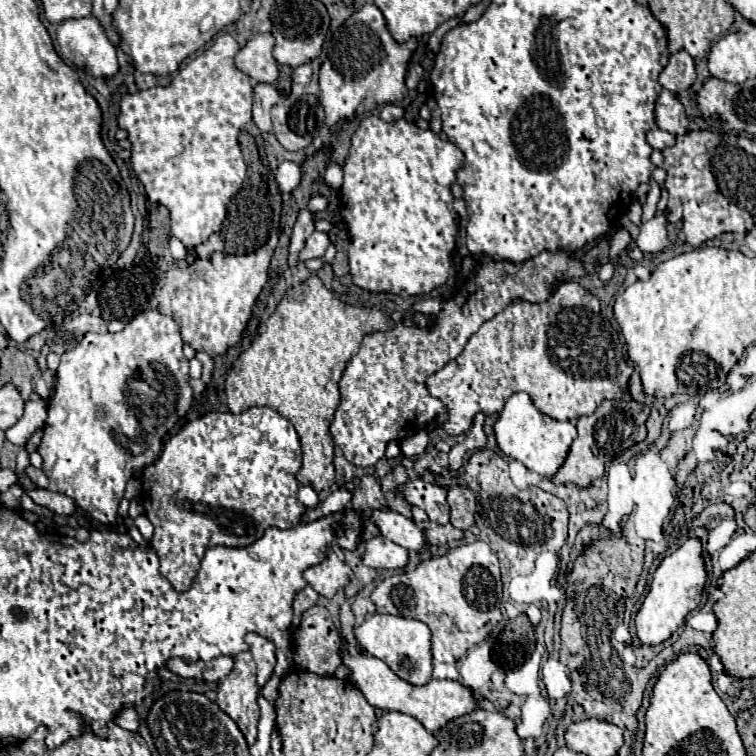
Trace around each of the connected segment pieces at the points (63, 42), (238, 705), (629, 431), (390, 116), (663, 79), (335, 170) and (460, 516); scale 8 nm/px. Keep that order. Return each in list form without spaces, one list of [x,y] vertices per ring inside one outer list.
[[[84,16],[84,18],[70,18],[60,24],[56,24],[56,40],[60,44],[60,56],[74,66],[82,68],[90,76],[100,76],[100,78],[112,78],[118,72],[118,60],[116,60],[116,46],[110,42],[106,36],[104,26],[100,24],[98,18]]]
[[[240,652],[234,658],[234,668],[232,672],[226,676],[226,680],[218,686],[218,700],[220,700],[220,710],[226,712],[242,730],[248,746],[252,746],[256,742],[256,734],[258,734],[258,722],[260,722],[260,708],[258,708],[258,686],[256,686],[256,664],[250,652]]]
[[[622,400],[614,404],[602,402],[594,414],[582,416],[576,424],[578,436],[572,442],[572,448],[568,452],[566,462],[560,466],[560,470],[552,476],[554,482],[562,484],[574,484],[574,486],[588,486],[592,480],[604,476],[604,464],[618,456],[622,450],[630,448],[636,442],[642,442],[646,438],[646,418],[650,408],[646,404],[638,404],[634,400]]]
[[[384,104],[382,110],[380,110],[380,116],[382,116],[386,122],[394,122],[394,120],[398,120],[398,118],[404,116],[404,110],[402,110],[402,106],[398,106],[398,104]]]
[[[678,50],[670,54],[670,60],[658,78],[660,86],[670,92],[682,92],[690,88],[694,80],[696,80],[694,58],[686,50]]]
[[[332,162],[332,164],[328,164],[328,168],[326,168],[326,174],[324,174],[324,182],[330,186],[330,188],[340,188],[342,186],[342,166],[340,164],[336,164],[336,162]]]
[[[456,486],[448,490],[448,508],[450,508],[450,524],[460,530],[468,530],[474,524],[476,514],[476,498],[468,486]]]

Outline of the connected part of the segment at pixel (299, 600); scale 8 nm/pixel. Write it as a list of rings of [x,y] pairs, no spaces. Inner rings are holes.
[[[310,586],[302,588],[302,590],[296,594],[296,598],[294,598],[294,620],[292,620],[292,628],[298,626],[302,612],[308,610],[308,608],[312,608],[316,602],[318,602],[318,594],[316,594],[314,588],[310,588]]]

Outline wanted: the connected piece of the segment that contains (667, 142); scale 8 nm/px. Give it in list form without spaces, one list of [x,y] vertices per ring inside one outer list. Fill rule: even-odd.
[[[660,128],[648,132],[648,134],[646,134],[646,140],[648,140],[648,144],[650,144],[654,150],[664,150],[664,148],[668,148],[668,146],[674,146],[674,142],[676,142],[676,138],[674,138],[670,132],[664,132],[664,130],[660,130]]]

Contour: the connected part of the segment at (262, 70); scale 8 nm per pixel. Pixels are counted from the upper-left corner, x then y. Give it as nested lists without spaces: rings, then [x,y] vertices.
[[[256,34],[236,54],[236,66],[256,82],[272,84],[278,78],[278,64],[272,56],[272,34]]]

